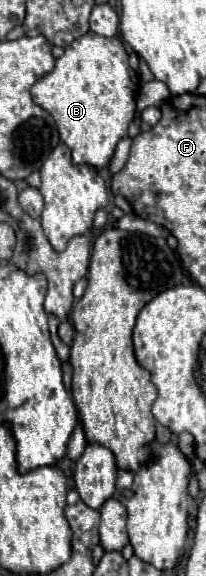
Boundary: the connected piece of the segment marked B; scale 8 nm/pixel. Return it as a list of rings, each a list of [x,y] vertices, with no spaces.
[[[87,32],[85,36],[73,40],[65,48],[63,56],[55,62],[55,68],[49,74],[41,76],[33,84],[31,94],[33,94],[35,104],[45,108],[53,116],[57,130],[61,134],[61,142],[71,148],[73,162],[75,164],[91,164],[91,166],[101,170],[103,166],[107,166],[111,162],[117,142],[123,136],[127,136],[127,128],[135,116],[137,86],[139,84],[131,74],[129,56],[127,56],[121,40],[117,36],[105,38],[105,36],[99,36],[95,32]]]

